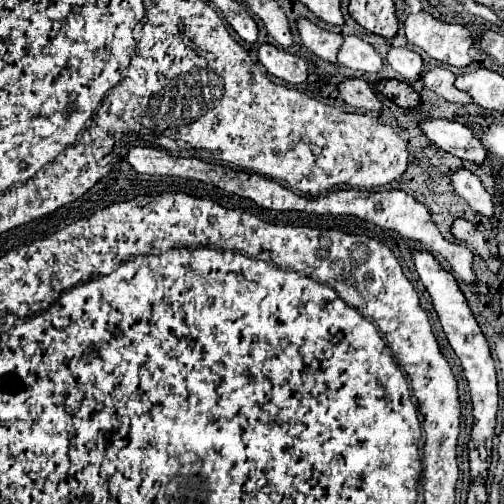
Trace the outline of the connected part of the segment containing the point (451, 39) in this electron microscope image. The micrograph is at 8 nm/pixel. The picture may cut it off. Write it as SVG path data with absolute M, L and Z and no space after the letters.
M418 12L406 18L404 30L408 42L422 48L430 58L456 68L472 64L468 52L474 40L468 28L460 24L446 24L426 12Z

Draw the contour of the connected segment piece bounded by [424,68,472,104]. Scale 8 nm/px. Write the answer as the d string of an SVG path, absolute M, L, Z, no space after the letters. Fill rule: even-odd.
M434 68L424 74L424 84L428 90L446 98L448 102L472 104L470 96L466 96L464 92L458 92L458 88L454 88L454 80L456 80L456 76L448 68Z

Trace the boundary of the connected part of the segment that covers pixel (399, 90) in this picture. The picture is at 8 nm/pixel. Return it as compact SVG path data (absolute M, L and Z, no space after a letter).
M382 80L382 82L376 84L376 88L378 88L380 94L384 94L390 100L394 100L402 108L418 108L422 104L420 96L406 82L400 82L400 80Z

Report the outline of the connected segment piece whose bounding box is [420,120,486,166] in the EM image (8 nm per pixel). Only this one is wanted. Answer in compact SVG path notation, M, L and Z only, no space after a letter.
M428 120L422 122L420 128L444 152L462 160L470 160L476 166L484 164L486 150L482 142L472 134L472 130L464 124L452 120Z

